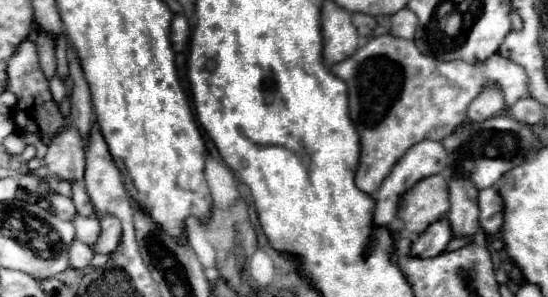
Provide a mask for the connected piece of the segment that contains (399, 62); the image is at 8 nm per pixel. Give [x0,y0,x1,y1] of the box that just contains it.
[330,35,526,195]

